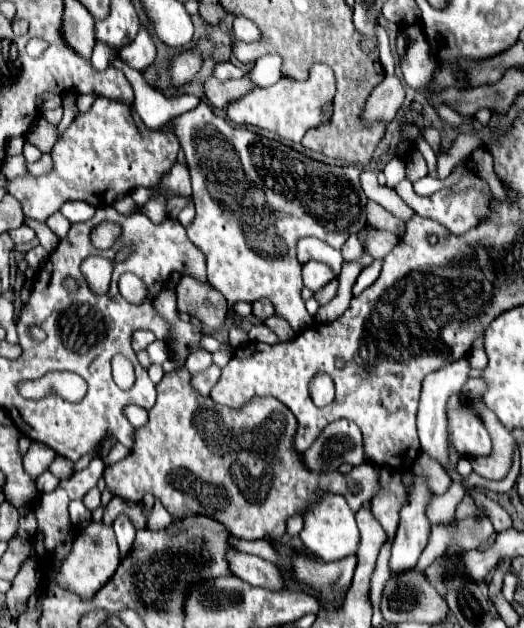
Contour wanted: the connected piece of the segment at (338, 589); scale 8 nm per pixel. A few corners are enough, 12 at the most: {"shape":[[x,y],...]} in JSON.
{"shape":[[295,552],[293,580],[315,590],[321,612],[339,610],[355,556],[319,562]]}

